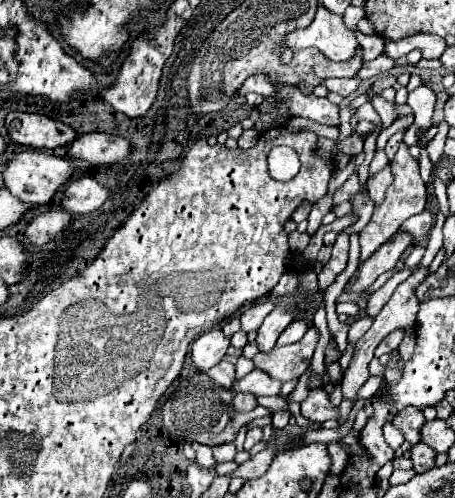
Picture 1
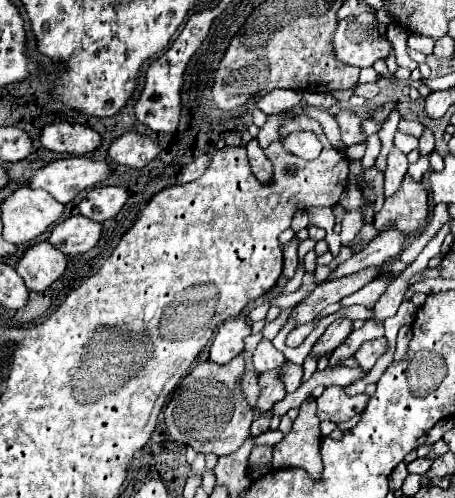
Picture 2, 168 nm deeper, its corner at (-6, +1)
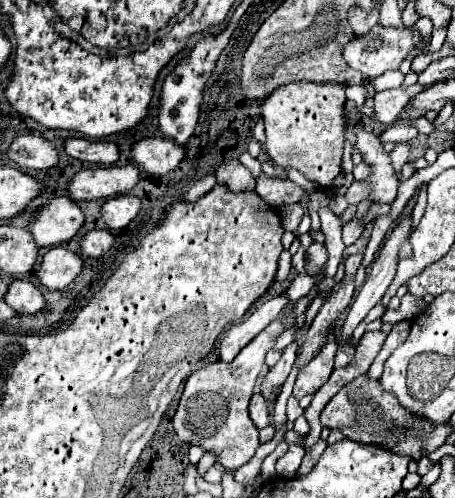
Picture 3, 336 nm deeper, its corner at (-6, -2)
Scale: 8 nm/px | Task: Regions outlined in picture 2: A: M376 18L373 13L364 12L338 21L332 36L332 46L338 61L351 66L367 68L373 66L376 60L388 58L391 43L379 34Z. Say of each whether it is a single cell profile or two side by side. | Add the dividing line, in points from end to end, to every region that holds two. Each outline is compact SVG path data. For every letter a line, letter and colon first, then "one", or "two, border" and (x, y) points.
A: one

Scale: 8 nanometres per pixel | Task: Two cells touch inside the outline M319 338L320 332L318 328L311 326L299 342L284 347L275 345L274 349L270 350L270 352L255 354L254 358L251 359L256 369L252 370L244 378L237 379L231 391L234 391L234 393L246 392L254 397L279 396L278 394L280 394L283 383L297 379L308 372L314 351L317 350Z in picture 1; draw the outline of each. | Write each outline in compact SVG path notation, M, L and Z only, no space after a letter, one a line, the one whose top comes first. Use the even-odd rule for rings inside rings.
M311 326L299 342L284 347L275 345L270 352L260 352L251 359L256 369L286 383L308 372L319 338L318 328Z
M254 369L244 378L237 379L231 391L246 392L254 397L279 396L282 384L283 382L269 376L265 371Z

